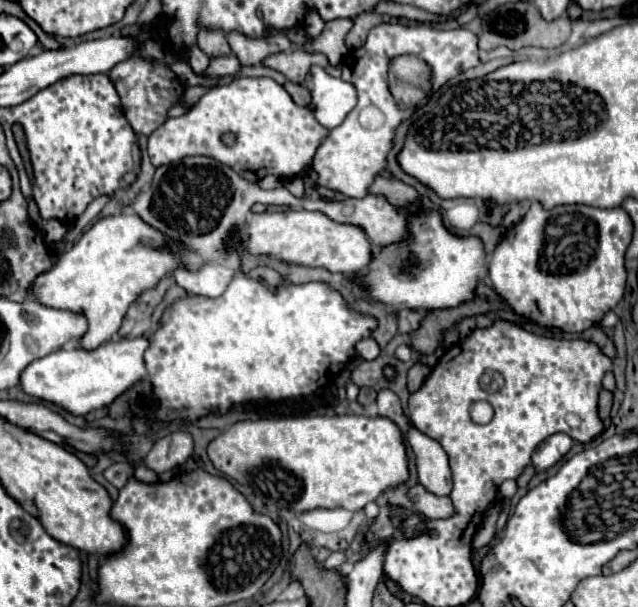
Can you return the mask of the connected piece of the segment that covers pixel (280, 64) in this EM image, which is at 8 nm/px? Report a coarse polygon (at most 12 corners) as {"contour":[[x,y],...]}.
{"contour":[[305,49],[275,53],[263,63],[301,85],[313,65],[325,67],[325,55]]}

